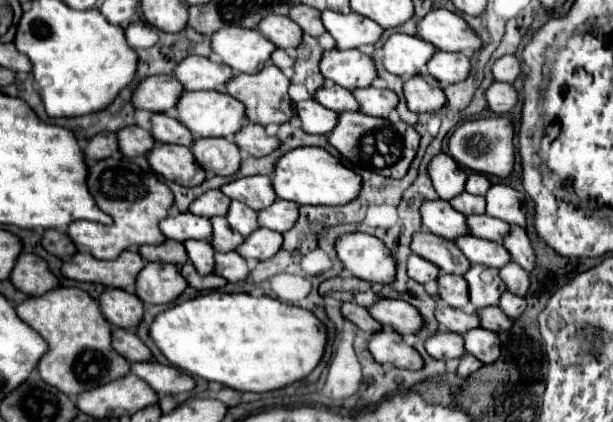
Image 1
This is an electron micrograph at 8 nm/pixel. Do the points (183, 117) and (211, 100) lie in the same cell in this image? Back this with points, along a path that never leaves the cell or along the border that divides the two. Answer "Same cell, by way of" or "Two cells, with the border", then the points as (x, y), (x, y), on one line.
Same cell, by way of (200, 99)

